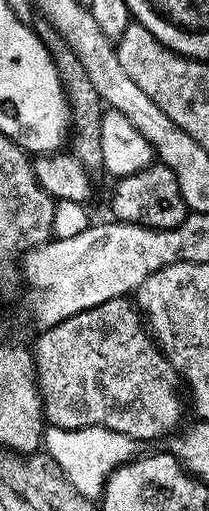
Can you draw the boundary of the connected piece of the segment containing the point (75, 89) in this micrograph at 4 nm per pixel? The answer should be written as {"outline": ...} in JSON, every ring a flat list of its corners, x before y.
{"outline":[[40,20,40,23,35,23,34,29,36,35,46,44,46,48,50,52,50,56,54,60,54,64,60,73,60,79,64,85,64,97,68,99,68,106,72,109,72,130,74,133,70,138,70,153,72,157,77,158,81,164,89,170,89,172,98,172,104,170,104,157,102,156,102,120,106,113,106,107,100,101,98,96,98,88,94,88,94,84,90,81,90,75,86,72,85,65,82,60,78,60,78,52,74,52,74,48,70,48,70,44,66,42,64,37,47,22,47,20]]}

